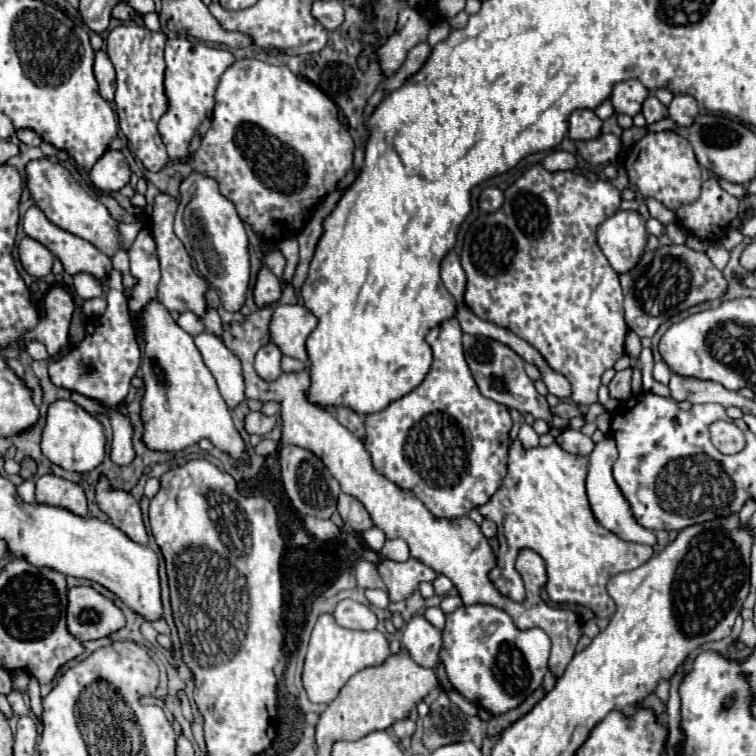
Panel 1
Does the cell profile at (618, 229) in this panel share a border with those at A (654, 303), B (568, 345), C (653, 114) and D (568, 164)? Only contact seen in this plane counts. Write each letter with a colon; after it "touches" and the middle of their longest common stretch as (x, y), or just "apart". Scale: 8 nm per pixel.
A: touches (635, 265)
B: touches (599, 246)
C: apart
D: apart

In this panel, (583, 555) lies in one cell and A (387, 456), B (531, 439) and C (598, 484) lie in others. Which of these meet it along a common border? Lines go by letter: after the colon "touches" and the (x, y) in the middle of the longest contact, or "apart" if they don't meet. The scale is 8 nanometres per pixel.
A: touches (501, 479)
B: touches (525, 448)
C: touches (599, 521)

